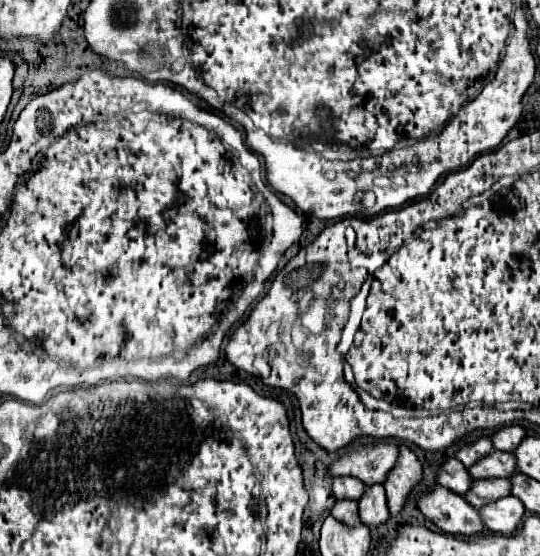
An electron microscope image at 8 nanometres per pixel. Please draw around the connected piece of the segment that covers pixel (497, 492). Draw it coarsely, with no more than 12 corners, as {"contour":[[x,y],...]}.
{"contour":[[473,480],[465,500],[481,508],[511,494],[509,480]]}

